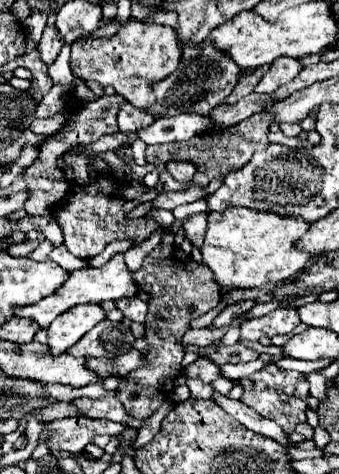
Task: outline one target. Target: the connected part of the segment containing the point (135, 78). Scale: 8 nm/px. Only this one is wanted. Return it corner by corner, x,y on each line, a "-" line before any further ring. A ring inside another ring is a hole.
129,17
109,39
81,37
71,45
71,71
83,81
97,81
101,87
115,87
133,107
153,105
147,81
167,77
181,61
181,47
173,27
141,23

